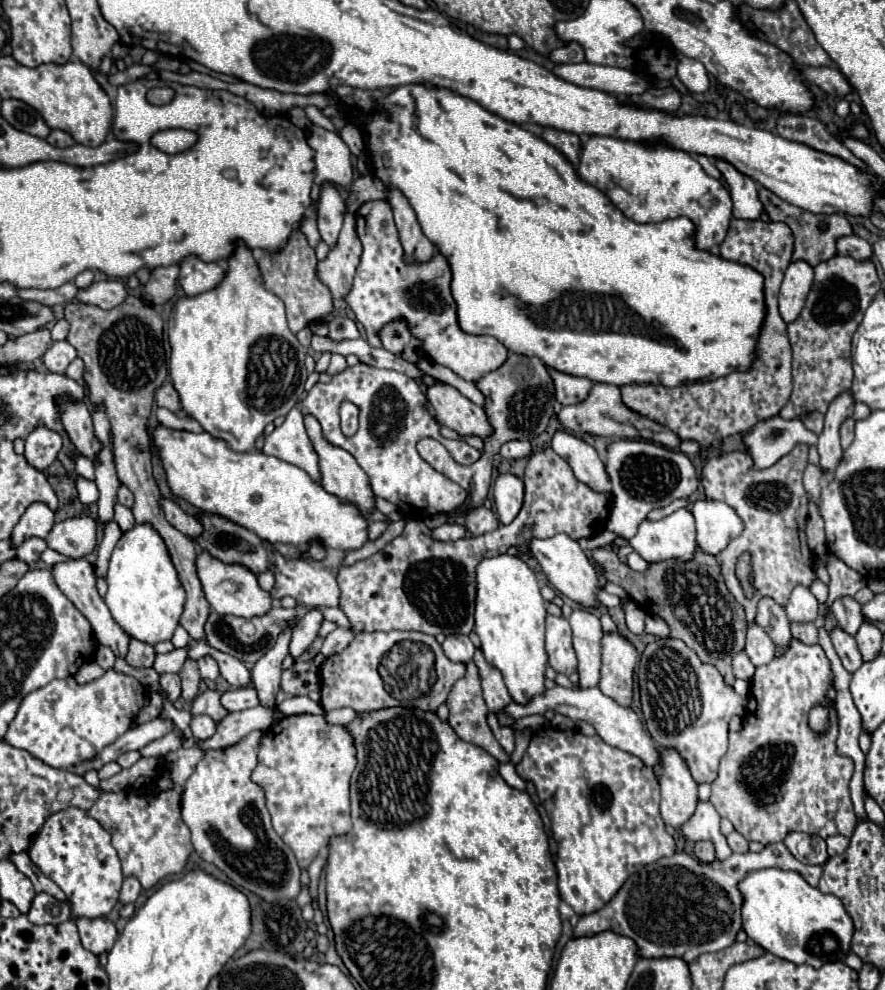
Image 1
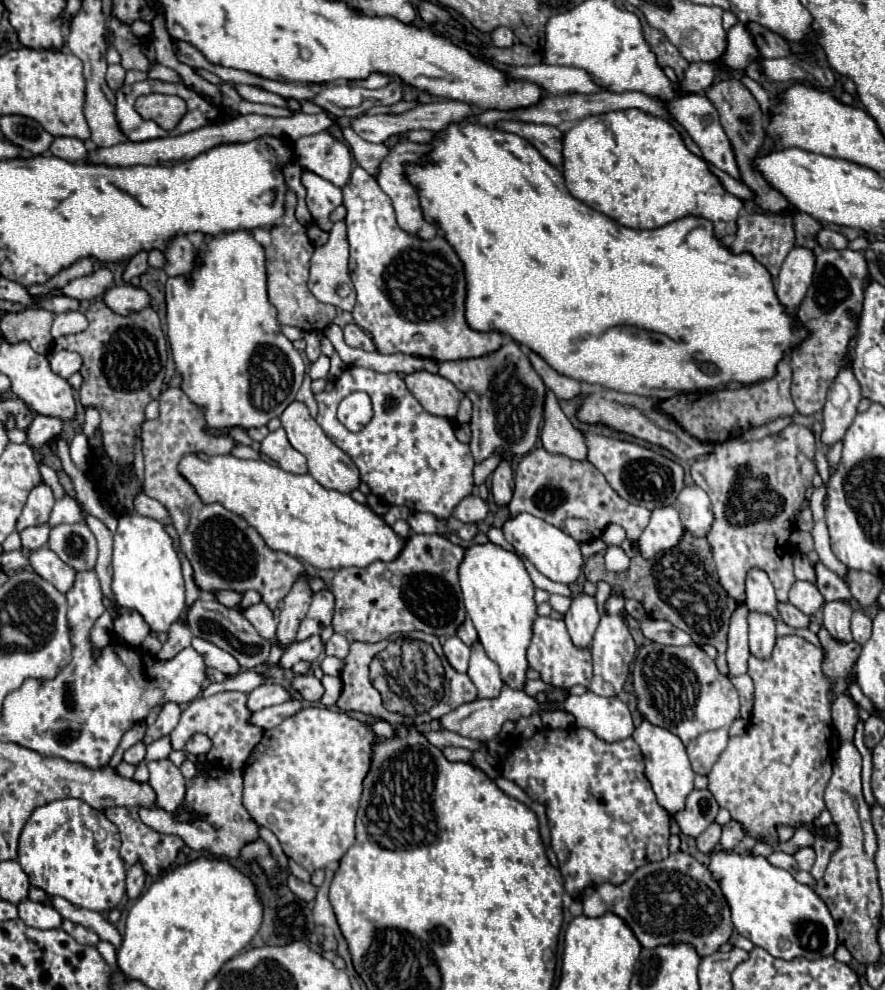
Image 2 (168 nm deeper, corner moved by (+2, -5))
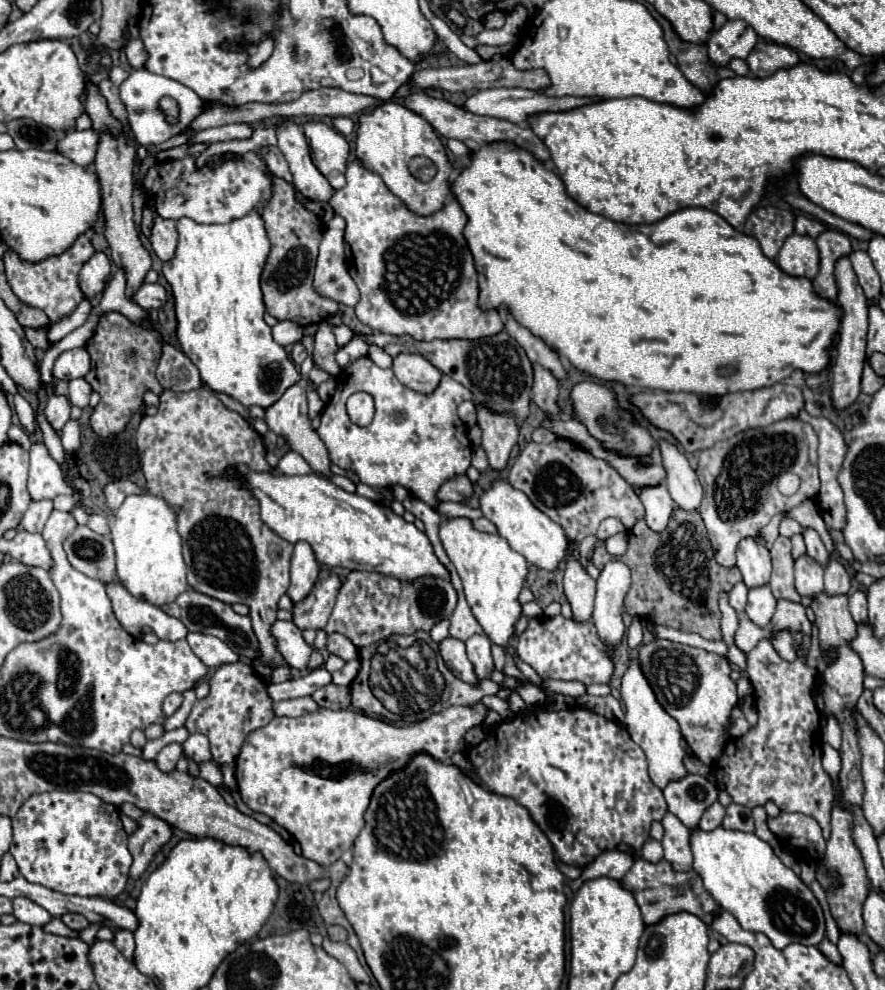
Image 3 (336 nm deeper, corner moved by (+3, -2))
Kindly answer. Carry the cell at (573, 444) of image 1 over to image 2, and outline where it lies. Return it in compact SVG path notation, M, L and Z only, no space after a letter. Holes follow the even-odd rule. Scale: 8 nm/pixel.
M551 390L545 394L545 424L541 430L541 444L551 454L565 454L573 460L587 458L587 446L583 446L581 432L563 414L559 400Z

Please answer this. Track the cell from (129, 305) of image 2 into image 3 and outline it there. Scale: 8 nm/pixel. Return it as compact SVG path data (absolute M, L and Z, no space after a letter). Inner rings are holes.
M144 283L142 287L138 287L138 291L134 291L134 295L130 299L132 299L132 303L140 305L146 311L160 309L166 301L166 291L158 283Z

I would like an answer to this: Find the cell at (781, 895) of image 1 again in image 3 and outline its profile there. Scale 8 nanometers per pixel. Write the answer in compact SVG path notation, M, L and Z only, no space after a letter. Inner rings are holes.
M716 827L708 833L694 829L690 847L694 853L694 869L700 873L706 891L724 911L738 919L742 929L764 933L778 949L790 943L814 947L822 943L826 937L826 921L818 899L810 887L774 855L768 843L754 833Z

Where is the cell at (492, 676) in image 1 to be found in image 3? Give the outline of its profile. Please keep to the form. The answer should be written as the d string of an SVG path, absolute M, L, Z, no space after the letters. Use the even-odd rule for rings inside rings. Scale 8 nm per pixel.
M474 635L466 641L468 659L474 665L474 673L478 679L490 679L490 671L494 671L494 661L490 653L490 641L486 635Z

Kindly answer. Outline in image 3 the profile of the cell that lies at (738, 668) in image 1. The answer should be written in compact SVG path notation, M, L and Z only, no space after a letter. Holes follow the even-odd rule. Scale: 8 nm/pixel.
M736 583L734 589L730 591L730 607L734 607L734 611L736 611L738 615L744 613L746 595L748 595L748 587L746 587L744 583Z

